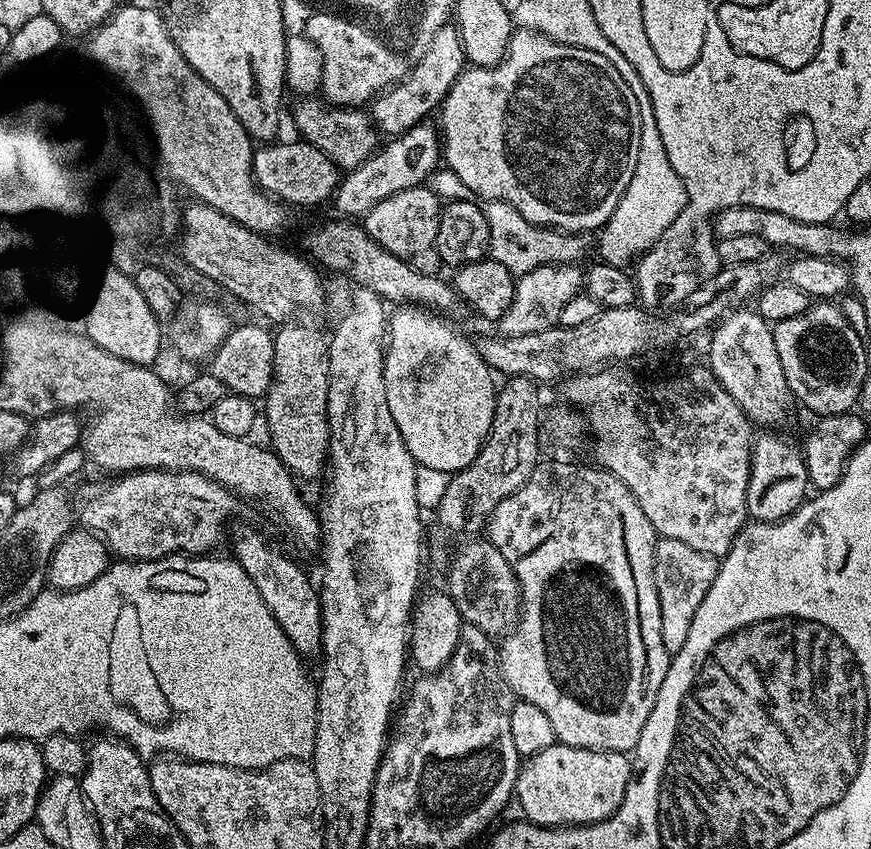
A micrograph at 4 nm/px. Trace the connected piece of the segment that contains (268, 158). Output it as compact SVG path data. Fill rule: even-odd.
M297 138L292 144L266 144L257 147L252 153L252 172L260 185L262 192L269 196L275 196L277 200L285 205L292 204L320 204L323 200L331 201L335 197L336 189L342 179L341 169L322 150L314 145Z

